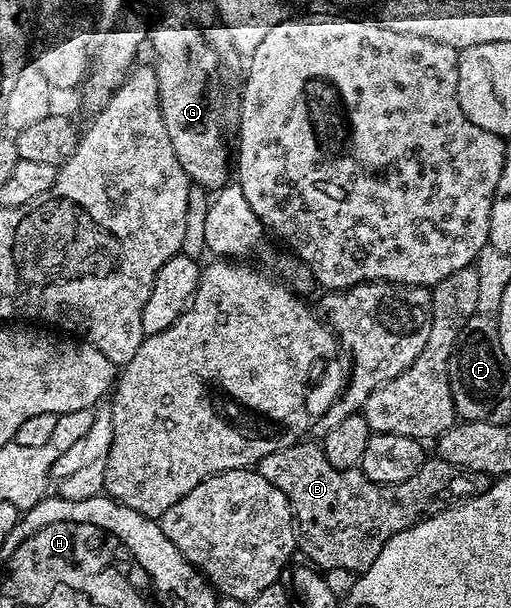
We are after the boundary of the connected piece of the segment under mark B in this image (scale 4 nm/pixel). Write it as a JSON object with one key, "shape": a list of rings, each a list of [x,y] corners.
{"shape":[[[298,443],[286,449],[271,451],[271,455],[257,462],[255,469],[263,475],[263,479],[267,479],[267,483],[279,487],[283,495],[287,495],[289,506],[293,508],[293,515],[299,526],[300,552],[305,552],[314,561],[312,564],[321,571],[347,567],[347,571],[352,573],[358,575],[364,573],[371,567],[371,563],[375,563],[375,559],[379,559],[379,551],[383,551],[385,544],[395,535],[407,531],[411,526],[418,525],[420,521],[426,521],[447,508],[460,505],[462,501],[468,501],[470,497],[486,493],[494,482],[494,478],[487,473],[458,471],[455,466],[446,461],[426,459],[419,467],[419,471],[411,475],[411,479],[394,485],[380,485],[367,479],[367,475],[363,475],[360,468],[331,467],[331,463],[327,463],[325,458],[325,450],[320,444],[305,444]]]}

